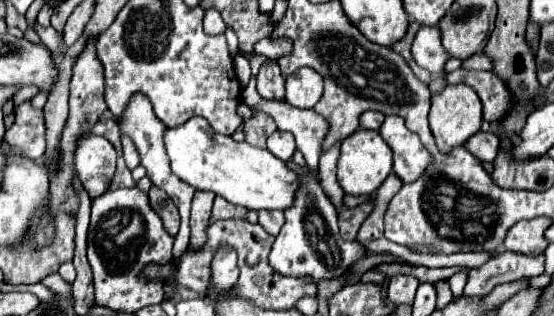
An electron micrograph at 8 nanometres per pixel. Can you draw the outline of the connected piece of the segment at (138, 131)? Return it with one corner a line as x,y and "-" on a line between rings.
137,93
133,95
133,99
129,99
123,115
121,115
121,133
131,137
131,141
135,143
139,157
141,157
141,165
147,169
147,177
151,179
153,185
157,185
159,189
163,189
179,207
181,211
181,229
175,237
175,247
173,247
173,257
179,257
187,247
189,247
189,207
191,207
191,199
195,189
191,185
187,185
185,181
181,181
169,167
169,159
165,155
165,147
163,147
163,131
165,125
157,119
157,115
153,115
153,105
149,103
149,99
145,99
145,95

